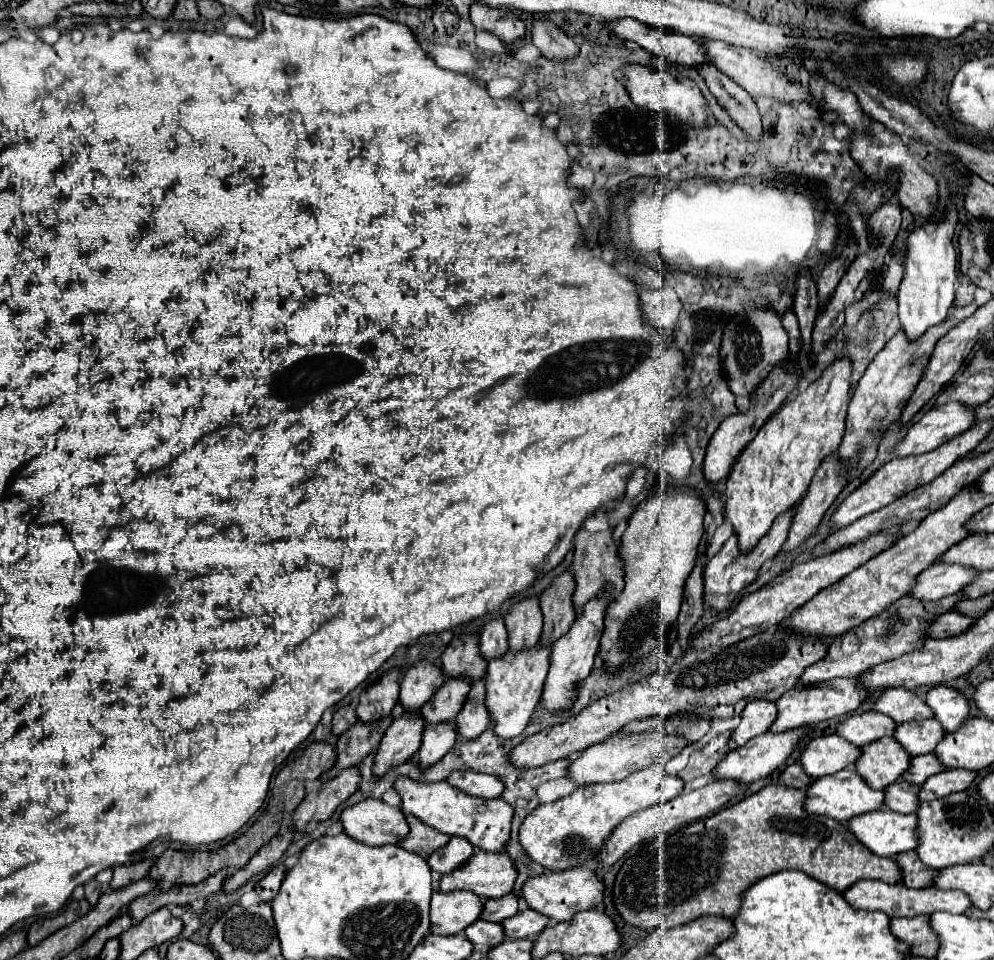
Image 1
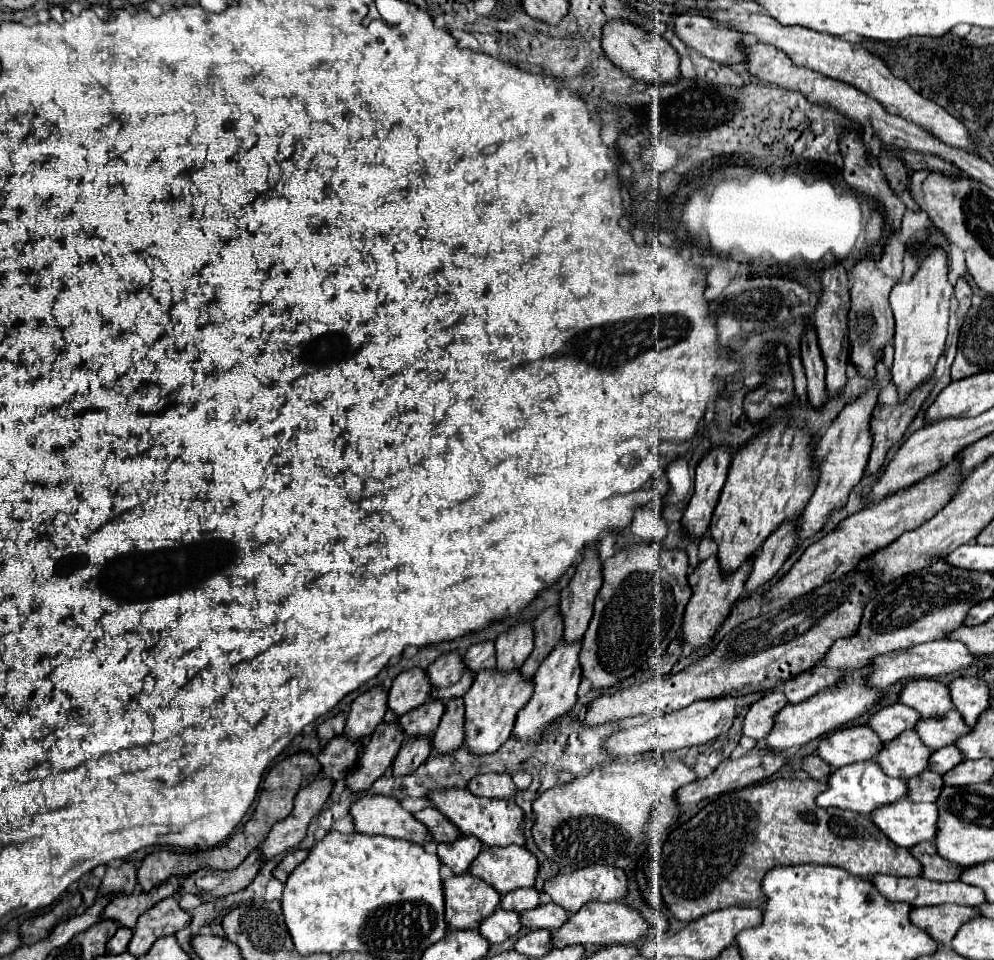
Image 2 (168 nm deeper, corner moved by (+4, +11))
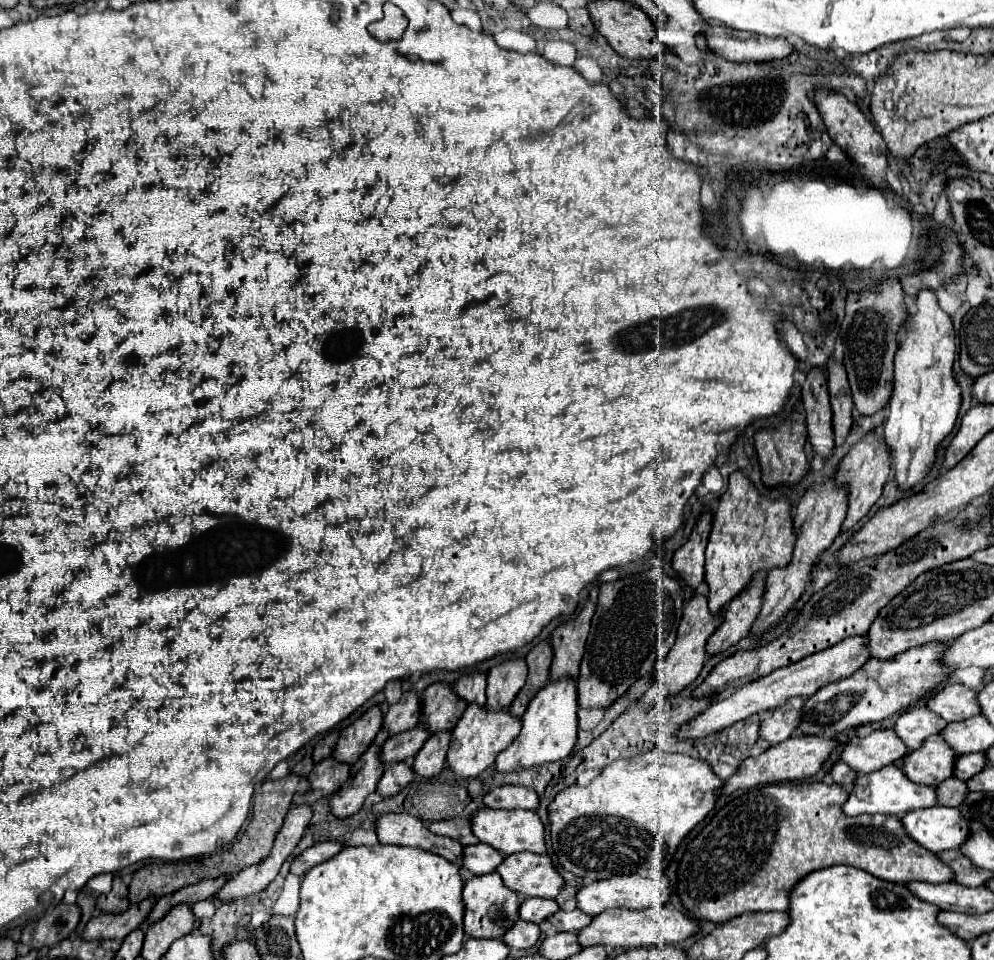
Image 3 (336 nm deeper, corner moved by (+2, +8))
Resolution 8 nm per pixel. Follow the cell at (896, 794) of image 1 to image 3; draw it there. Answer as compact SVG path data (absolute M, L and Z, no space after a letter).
M949 778L937 786L939 804L943 806L961 806L967 796L967 784L957 778Z

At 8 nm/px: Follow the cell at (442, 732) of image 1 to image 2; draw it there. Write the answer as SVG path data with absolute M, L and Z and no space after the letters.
M407 737L393 761L393 775L413 773L431 755L431 737Z

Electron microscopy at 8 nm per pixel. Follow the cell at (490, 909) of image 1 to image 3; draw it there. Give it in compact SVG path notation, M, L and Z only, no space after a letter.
M527 898L521 904L521 920L525 922L533 922L533 924L541 924L545 922L549 916L553 916L553 912L559 910L559 904L555 900L547 900L547 898Z

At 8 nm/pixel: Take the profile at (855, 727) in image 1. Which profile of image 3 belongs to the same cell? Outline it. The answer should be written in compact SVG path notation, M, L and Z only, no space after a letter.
M909 708L899 716L895 732L905 744L909 744L909 750L917 750L921 748L923 740L939 734L945 726L947 722L929 708Z

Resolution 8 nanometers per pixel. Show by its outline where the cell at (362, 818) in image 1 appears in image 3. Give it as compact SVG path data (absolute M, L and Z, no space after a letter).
M383 814L377 820L377 836L381 844L415 846L461 864L463 844L445 836L431 834L425 824L411 814Z

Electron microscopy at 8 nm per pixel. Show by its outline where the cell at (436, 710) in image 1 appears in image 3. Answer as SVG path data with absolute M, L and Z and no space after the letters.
M423 726L387 738L387 742L381 746L381 762L383 764L411 762L411 758L419 752L419 748L425 744L427 738L429 732Z

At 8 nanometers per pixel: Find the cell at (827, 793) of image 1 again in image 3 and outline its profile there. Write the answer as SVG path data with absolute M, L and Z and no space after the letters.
M889 764L877 772L861 774L857 776L851 796L843 806L843 812L847 816L859 816L859 814L891 814L891 816L905 816L907 812L919 810L919 808L931 808L937 804L937 792L935 786L921 786L911 782L899 766Z

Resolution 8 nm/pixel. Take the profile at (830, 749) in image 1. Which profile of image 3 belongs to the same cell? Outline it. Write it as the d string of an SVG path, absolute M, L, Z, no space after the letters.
M873 730L869 736L855 736L845 746L841 760L859 774L869 774L885 764L897 764L907 752L907 746L893 730Z

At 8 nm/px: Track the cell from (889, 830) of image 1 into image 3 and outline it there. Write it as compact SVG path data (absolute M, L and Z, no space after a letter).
M933 806L921 812L909 812L903 818L909 836L939 854L943 850L955 850L969 838L969 826L957 808Z

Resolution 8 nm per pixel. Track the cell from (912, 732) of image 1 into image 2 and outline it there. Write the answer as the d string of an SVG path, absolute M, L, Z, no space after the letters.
M955 709L947 711L941 717L929 717L929 719L919 719L919 725L915 725L915 731L919 733L921 741L931 747L931 749L941 749L951 745L957 737L965 735L971 727L967 727Z

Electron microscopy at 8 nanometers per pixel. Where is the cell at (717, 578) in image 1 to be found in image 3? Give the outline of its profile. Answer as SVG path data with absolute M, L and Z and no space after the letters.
M693 594L693 598L687 602L685 612L683 612L683 620L679 624L677 630L677 640L673 644L673 648L669 650L669 654L665 656L663 662L657 662L653 668L653 682L663 684L667 690L667 696L675 696L679 694L683 688L687 688L701 672L705 660L707 660L707 652L705 652L705 644L707 638L717 630L717 626L721 624L721 616L723 614L711 614L707 608L707 598Z

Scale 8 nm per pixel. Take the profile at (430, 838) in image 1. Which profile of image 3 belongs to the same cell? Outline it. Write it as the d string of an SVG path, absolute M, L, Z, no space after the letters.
M449 818L449 820L437 820L437 822L431 822L431 824L429 824L429 830L431 830L433 834L439 834L439 836L447 836L447 838L459 840L461 844L463 844L463 842L479 844L477 836L473 836L471 820L469 820L469 818Z

